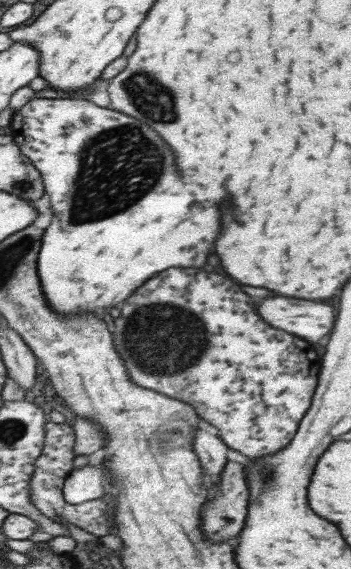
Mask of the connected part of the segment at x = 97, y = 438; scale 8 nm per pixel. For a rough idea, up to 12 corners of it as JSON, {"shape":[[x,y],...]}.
{"shape":[[76,415],[76,455],[106,447],[108,433],[94,419]]}

